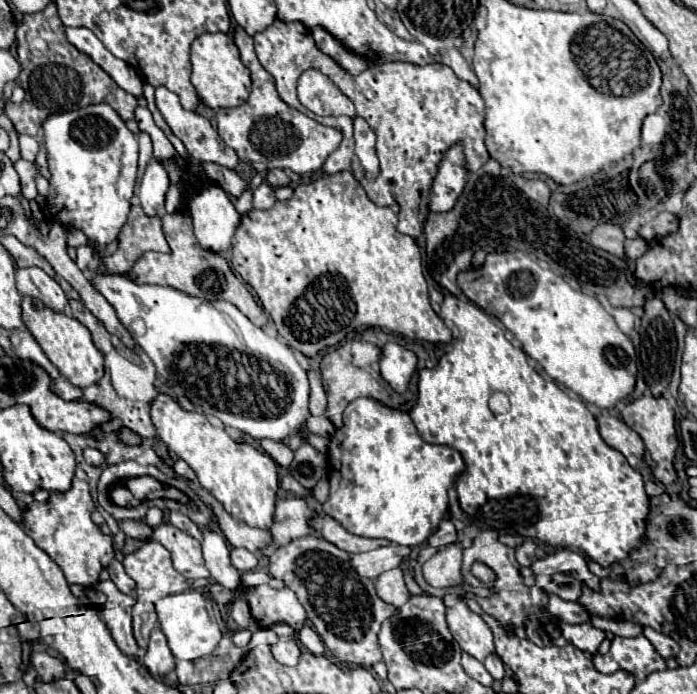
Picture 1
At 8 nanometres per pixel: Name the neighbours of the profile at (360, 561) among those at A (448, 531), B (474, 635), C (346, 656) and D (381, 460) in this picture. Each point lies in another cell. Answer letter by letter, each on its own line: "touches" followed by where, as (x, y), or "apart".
A: apart
B: apart
C: touches (356, 571)
D: touches (400, 545)

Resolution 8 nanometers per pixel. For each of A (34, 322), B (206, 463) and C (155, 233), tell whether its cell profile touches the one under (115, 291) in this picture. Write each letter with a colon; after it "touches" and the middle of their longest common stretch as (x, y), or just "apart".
A: apart
B: touches (202, 412)
C: touches (120, 274)

